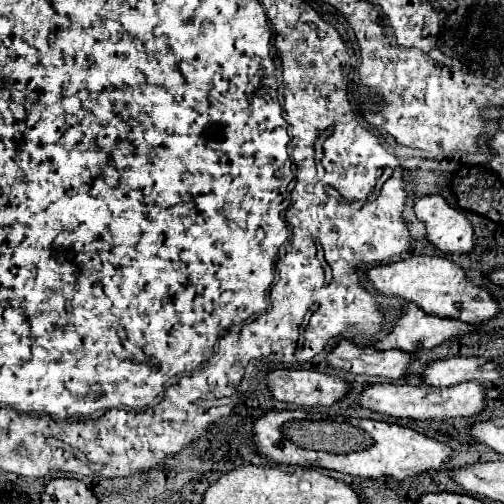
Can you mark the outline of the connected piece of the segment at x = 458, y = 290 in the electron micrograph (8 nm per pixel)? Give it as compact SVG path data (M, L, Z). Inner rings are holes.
M413 256L393 264L379 264L371 268L367 276L379 292L415 302L429 314L455 316L465 324L483 324L499 314L499 304L493 300L491 292L475 286L459 264L441 256ZM455 304L461 304L461 310L457 310Z

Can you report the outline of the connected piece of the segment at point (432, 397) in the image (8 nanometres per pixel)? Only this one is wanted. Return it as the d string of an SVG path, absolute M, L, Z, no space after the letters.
M463 382L451 388L435 386L409 386L409 384L373 384L363 390L359 404L393 418L411 418L411 420L443 420L443 418L471 418L481 414L485 404L485 388L479 382Z

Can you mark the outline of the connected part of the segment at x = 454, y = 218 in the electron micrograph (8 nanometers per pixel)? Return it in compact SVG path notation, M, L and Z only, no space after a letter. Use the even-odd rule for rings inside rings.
M423 196L415 204L415 214L427 226L427 240L441 252L465 254L475 248L471 222L451 208L443 196Z

